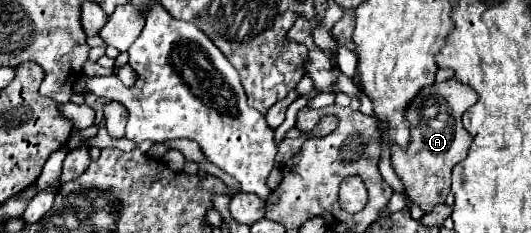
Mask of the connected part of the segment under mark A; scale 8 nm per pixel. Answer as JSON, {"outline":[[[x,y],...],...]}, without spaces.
{"outline":[[[449,79],[445,83],[429,85],[407,107],[411,141],[405,151],[399,147],[391,147],[391,165],[403,181],[409,199],[425,213],[431,213],[435,205],[445,201],[451,191],[451,169],[463,157],[467,157],[471,135],[463,129],[461,117],[471,105],[475,105],[475,101],[477,93],[471,87],[459,85],[457,81]]]}

